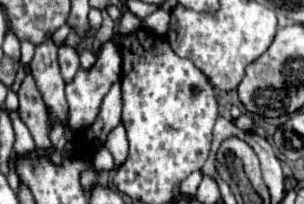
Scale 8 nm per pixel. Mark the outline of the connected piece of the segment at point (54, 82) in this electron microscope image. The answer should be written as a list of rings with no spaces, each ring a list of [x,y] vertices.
[[[45,38],[45,42],[35,46],[35,56],[29,64],[31,74],[37,82],[37,88],[43,94],[43,100],[51,112],[53,120],[67,118],[67,102],[65,102],[65,82],[59,72],[57,62],[57,46],[53,38]]]

